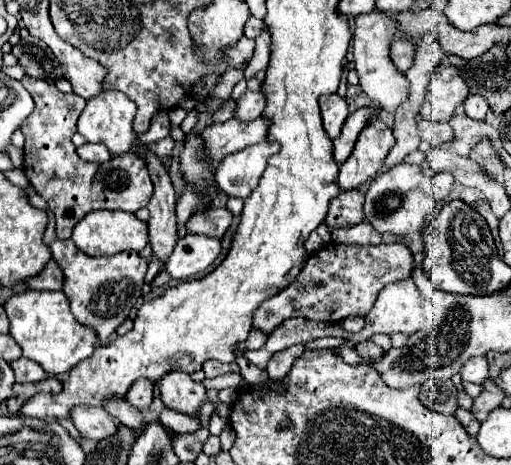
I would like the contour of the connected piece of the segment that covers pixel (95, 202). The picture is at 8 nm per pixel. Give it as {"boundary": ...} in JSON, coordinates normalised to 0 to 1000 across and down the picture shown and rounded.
{"boundary":[[[49,161],[45,187],[68,217],[65,243],[37,273],[49,290],[49,351],[45,368],[72,415],[92,432],[92,445],[108,462],[112,510],[135,514],[143,488],[174,454],[190,449],[245,449],[264,458],[288,445],[299,419],[299,394],[288,372],[284,346],[264,333],[229,333],[205,351],[162,346],[139,303],[151,282],[151,256],[166,230],[166,213],[147,200],[119,200],[104,178]]]}

